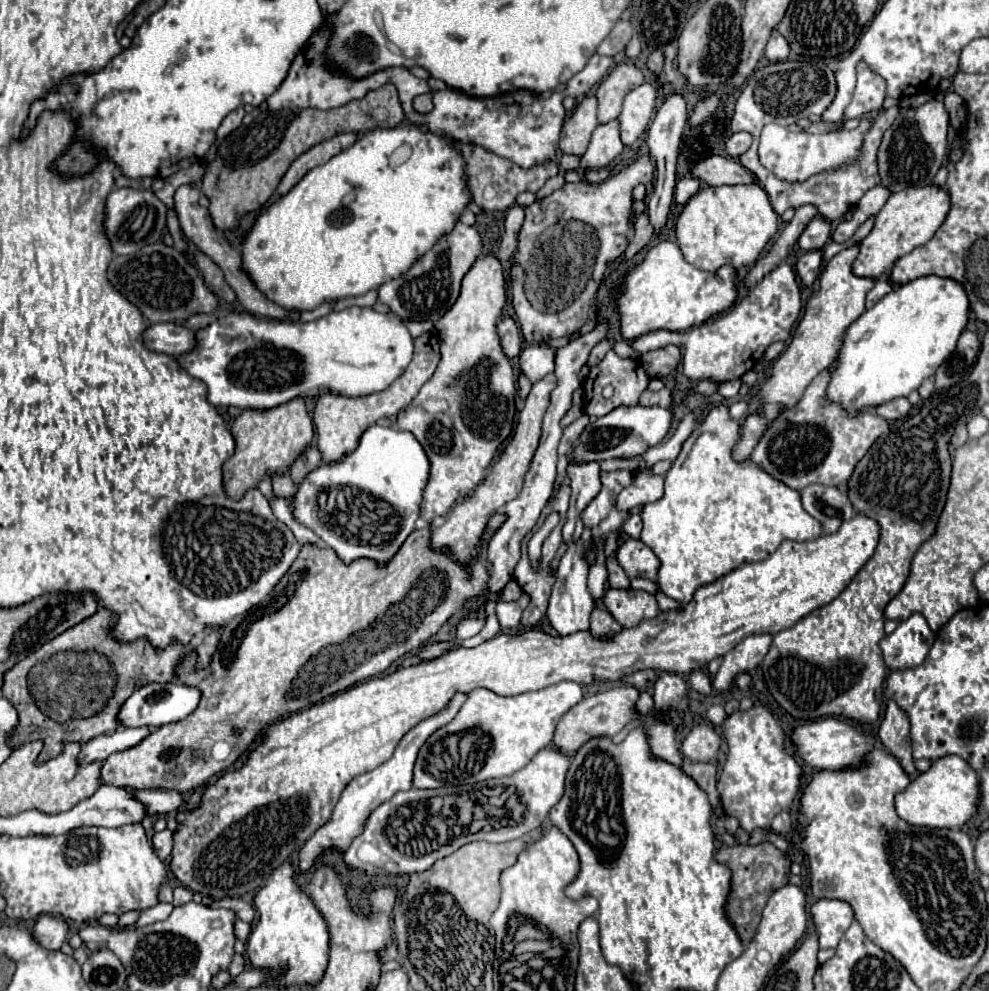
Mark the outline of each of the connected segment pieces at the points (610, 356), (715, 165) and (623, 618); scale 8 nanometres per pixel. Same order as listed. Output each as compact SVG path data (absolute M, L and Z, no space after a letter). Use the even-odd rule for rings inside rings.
M608 350L608 354L604 356L604 360L590 368L588 378L584 380L584 412L588 416L606 416L608 412L612 412L618 406L636 406L639 398L647 389L650 378L647 376L642 364L636 359L620 358L614 354L614 350ZM604 386L612 386L614 388L614 396L610 400L606 400L602 396Z
M710 156L704 162L698 162L692 174L710 186L754 184L754 176L738 160L722 156Z
M608 588L602 602L624 628L634 628L642 620L654 618L660 612L658 602L652 594L644 590L634 590L634 588L630 590Z

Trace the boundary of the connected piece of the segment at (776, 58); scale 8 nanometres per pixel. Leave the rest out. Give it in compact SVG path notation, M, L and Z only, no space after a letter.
M774 30L766 44L766 58L770 62L780 62L780 60L788 58L788 52L790 52L788 42L782 38L782 34L778 34L778 30Z

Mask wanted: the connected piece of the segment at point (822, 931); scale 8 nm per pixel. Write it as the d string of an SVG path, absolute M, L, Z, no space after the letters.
M818 900L812 918L820 936L820 948L836 948L854 920L854 910L844 900Z

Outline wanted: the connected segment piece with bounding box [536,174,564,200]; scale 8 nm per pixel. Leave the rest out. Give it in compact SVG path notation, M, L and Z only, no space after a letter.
M562 174L546 180L546 184L536 192L536 200L542 200L542 198L550 196L554 190L558 190L558 188L562 188L562 186L564 186L564 176L562 176Z

